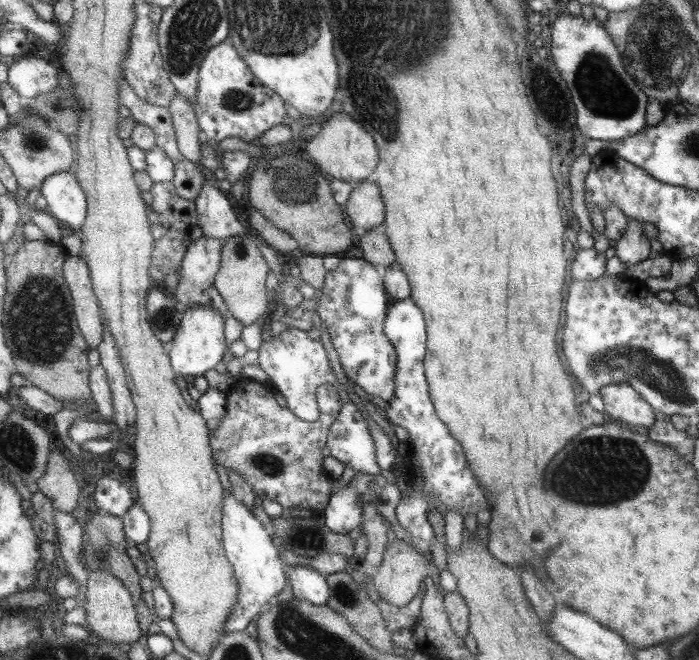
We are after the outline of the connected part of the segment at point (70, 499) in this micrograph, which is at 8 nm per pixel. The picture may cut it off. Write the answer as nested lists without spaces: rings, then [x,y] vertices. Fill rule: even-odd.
[[[56,439],[51,443],[51,452],[47,461],[46,473],[35,482],[39,491],[52,501],[54,510],[74,510],[78,505],[78,476],[66,456],[56,446]]]

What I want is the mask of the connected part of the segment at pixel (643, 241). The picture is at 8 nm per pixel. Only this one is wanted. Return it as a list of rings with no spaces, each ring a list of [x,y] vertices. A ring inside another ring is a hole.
[[[634,218],[628,220],[626,231],[615,246],[616,257],[628,268],[636,267],[650,258],[652,247],[643,224],[644,222]]]

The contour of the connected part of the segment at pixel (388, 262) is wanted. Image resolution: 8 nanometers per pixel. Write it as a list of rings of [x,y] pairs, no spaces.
[[[375,227],[372,230],[362,231],[360,235],[360,248],[364,250],[364,259],[369,264],[382,267],[384,270],[396,263],[395,253],[388,242],[388,236],[377,232]]]

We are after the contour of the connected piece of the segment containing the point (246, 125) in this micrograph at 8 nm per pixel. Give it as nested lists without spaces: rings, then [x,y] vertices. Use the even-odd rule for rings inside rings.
[[[229,40],[214,46],[202,62],[198,95],[196,95],[193,108],[198,125],[201,128],[201,136],[205,138],[210,146],[216,147],[224,138],[230,138],[231,136],[238,136],[238,138],[248,143],[256,140],[266,130],[270,130],[272,126],[282,124],[287,107],[287,104],[284,104],[284,100],[280,96],[271,93],[270,89],[262,84],[257,76],[254,76],[249,65],[246,64],[246,60],[234,49],[232,42]]]

